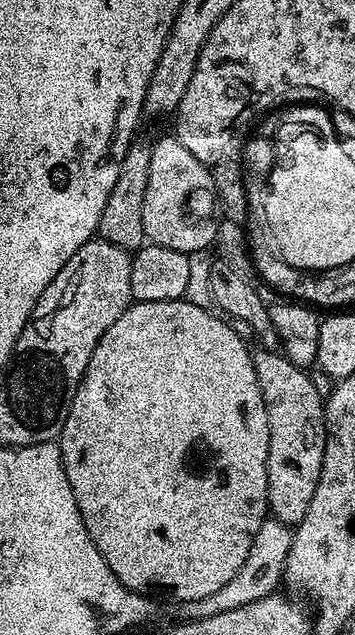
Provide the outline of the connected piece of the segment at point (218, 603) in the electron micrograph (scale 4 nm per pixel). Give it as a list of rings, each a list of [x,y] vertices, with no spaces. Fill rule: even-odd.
[[[266,520],[254,536],[250,544],[250,552],[246,552],[246,560],[238,572],[230,579],[230,584],[222,584],[214,596],[193,598],[187,603],[189,619],[214,616],[218,612],[234,612],[234,608],[242,608],[242,604],[251,604],[253,600],[262,600],[266,596],[277,593],[282,586],[286,556],[290,552],[292,530],[283,522]]]

